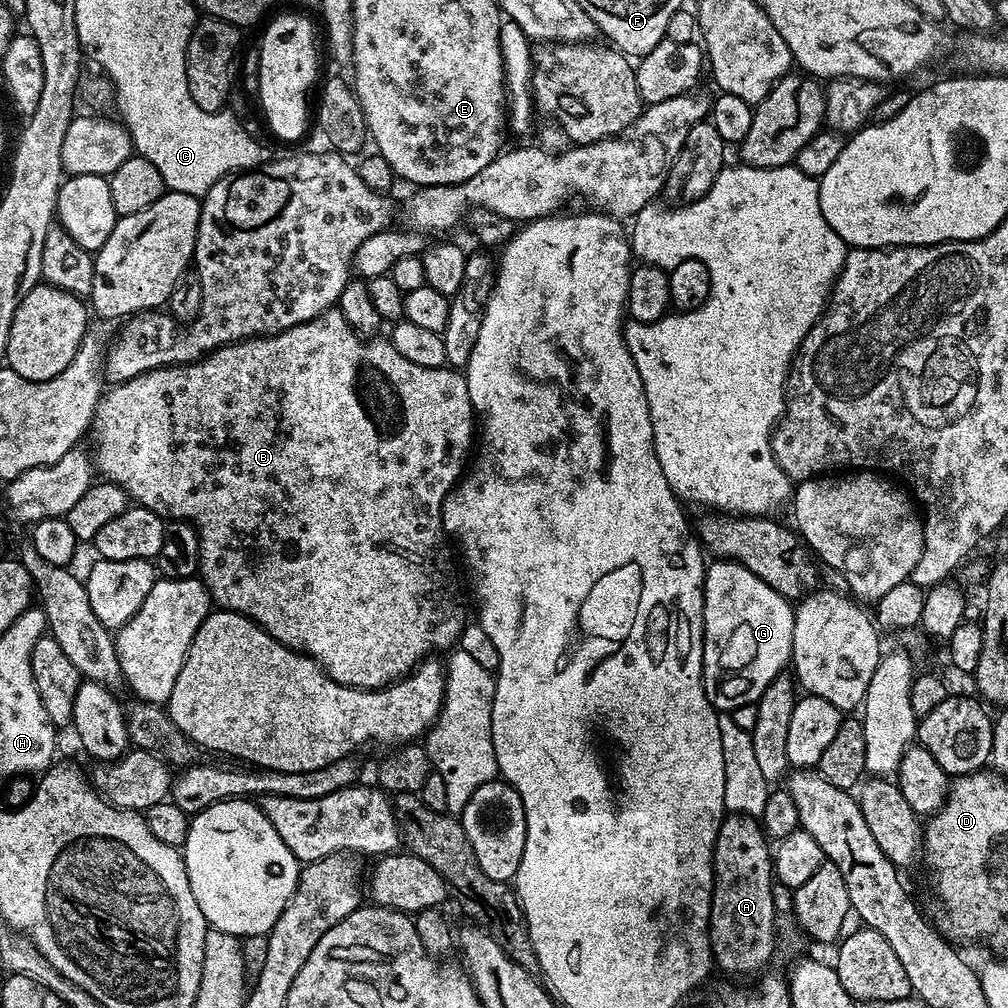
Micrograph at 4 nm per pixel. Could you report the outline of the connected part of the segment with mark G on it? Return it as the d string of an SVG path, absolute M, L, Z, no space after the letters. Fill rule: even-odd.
M713 559L704 569L704 693L712 707L731 713L738 706L755 704L766 686L789 667L794 642L795 607L778 594L758 574L750 574L746 566L735 560Z

